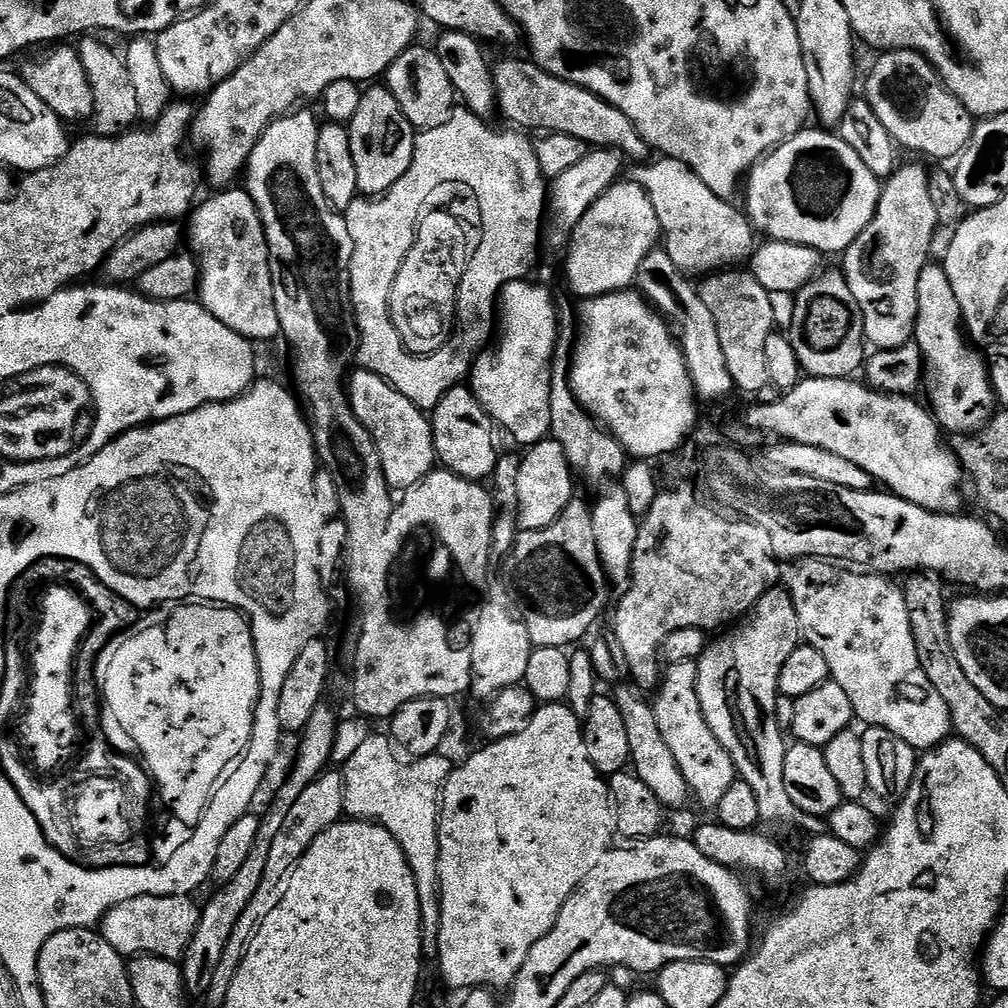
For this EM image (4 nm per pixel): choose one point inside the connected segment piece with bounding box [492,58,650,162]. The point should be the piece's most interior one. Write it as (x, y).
(529, 97)

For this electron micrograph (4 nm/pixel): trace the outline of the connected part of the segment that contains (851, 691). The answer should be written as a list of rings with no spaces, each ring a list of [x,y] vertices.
[[[820,558],[805,559],[797,568],[800,569],[790,583],[790,591],[803,639],[814,650],[822,650],[828,675],[846,690],[855,719],[867,727],[890,730],[918,752],[943,744],[951,733],[949,711],[946,702],[942,702],[942,694],[930,686],[930,678],[926,678],[914,654],[914,634],[903,587],[899,583],[891,584],[884,574],[869,574],[864,570],[839,572],[836,569],[839,567]]]

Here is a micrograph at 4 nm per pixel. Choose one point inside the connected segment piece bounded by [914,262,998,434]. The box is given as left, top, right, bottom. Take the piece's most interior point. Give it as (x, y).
(963, 400)

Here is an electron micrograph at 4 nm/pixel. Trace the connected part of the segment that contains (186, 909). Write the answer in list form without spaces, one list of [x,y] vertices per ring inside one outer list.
[[[191,895],[130,898],[130,902],[122,902],[104,915],[98,931],[125,958],[161,956],[179,961],[186,946],[190,946],[190,938],[194,938],[194,930],[200,921],[201,905],[192,899]]]

